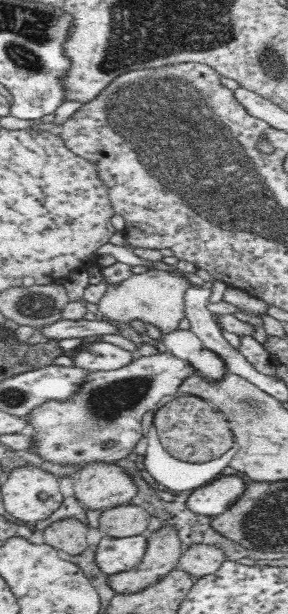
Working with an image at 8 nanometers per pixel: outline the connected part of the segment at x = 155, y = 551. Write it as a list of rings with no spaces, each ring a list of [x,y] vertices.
[[[172,528],[146,533],[146,552],[141,561],[126,572],[108,579],[108,584],[118,594],[134,594],[164,578],[178,568],[182,556],[181,540]]]

